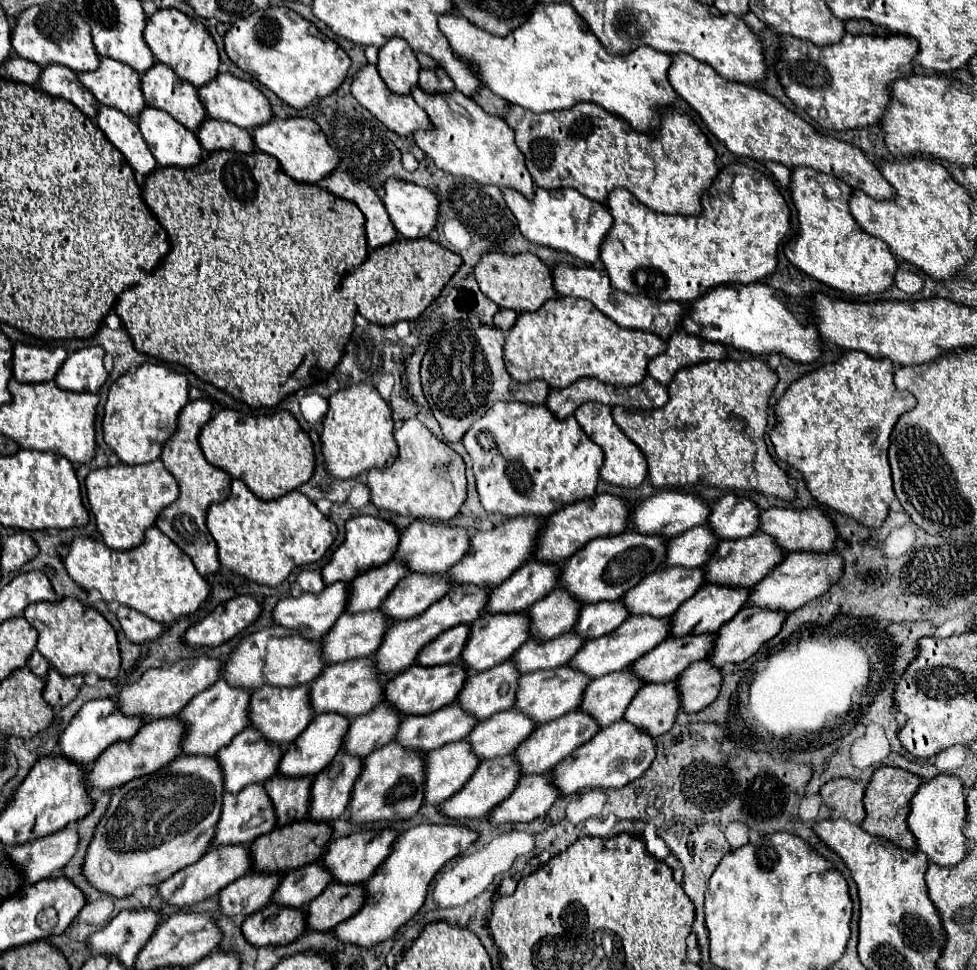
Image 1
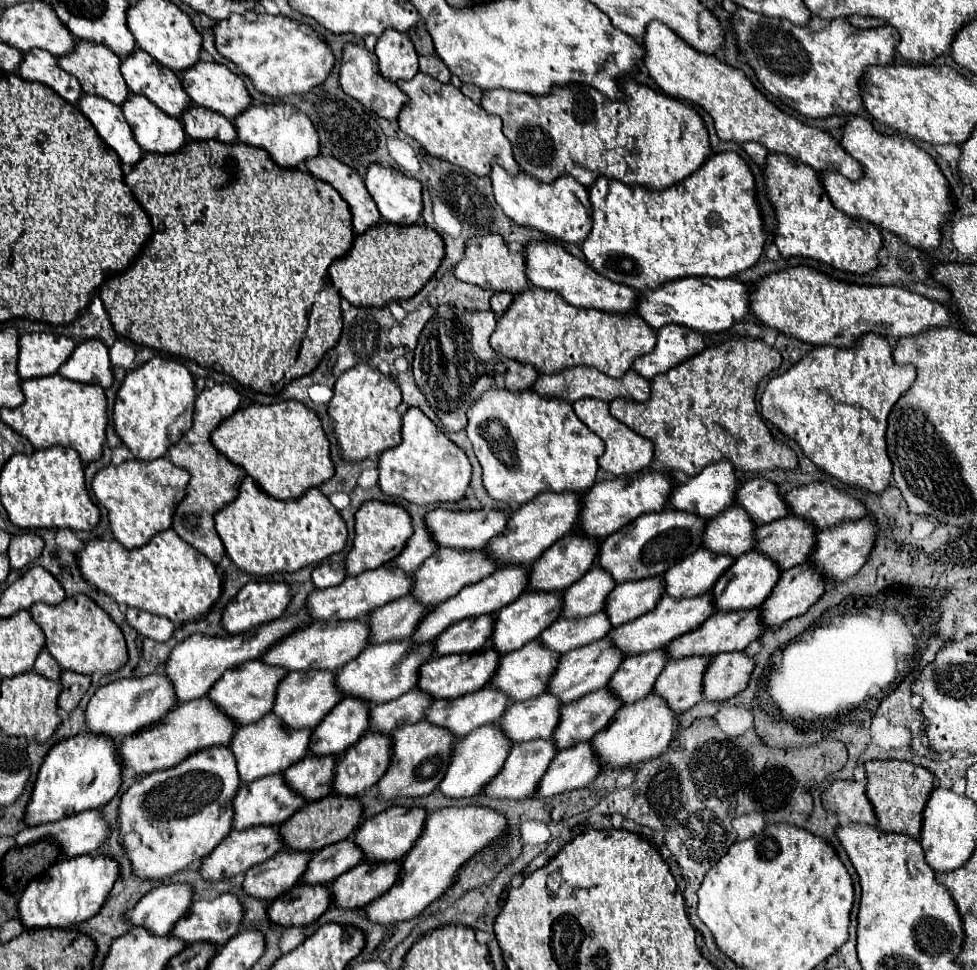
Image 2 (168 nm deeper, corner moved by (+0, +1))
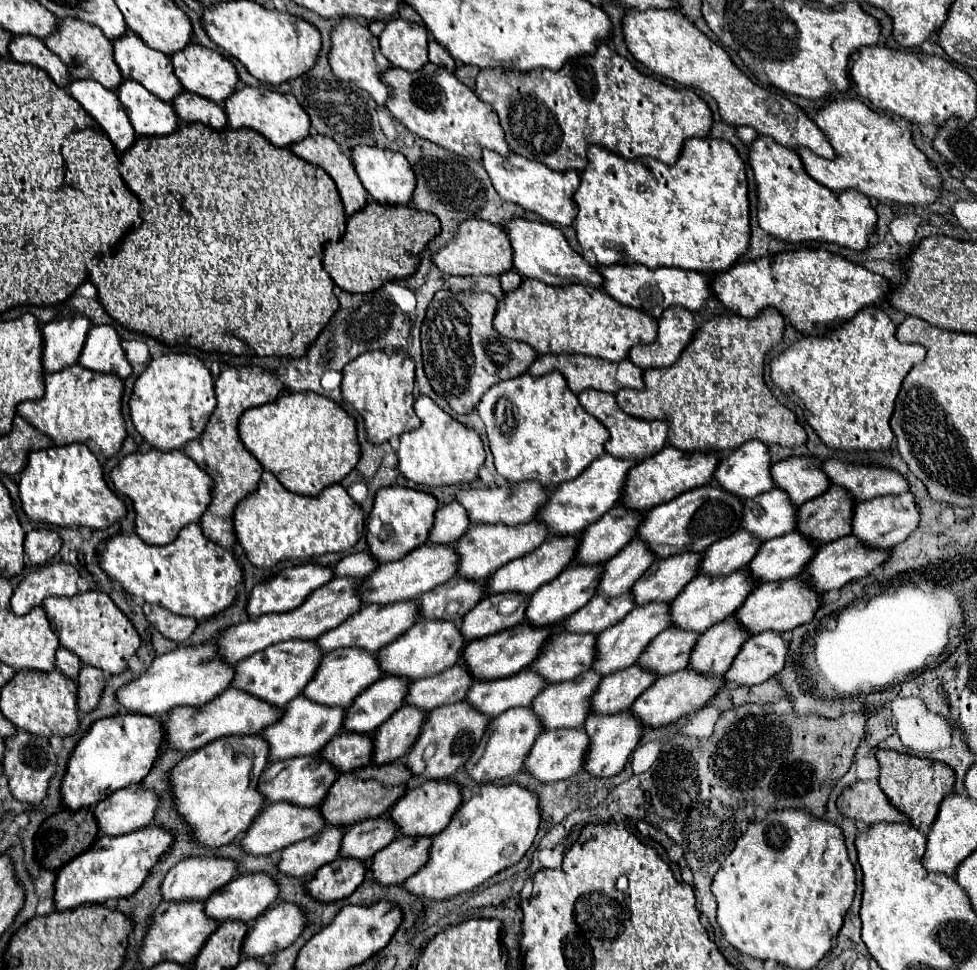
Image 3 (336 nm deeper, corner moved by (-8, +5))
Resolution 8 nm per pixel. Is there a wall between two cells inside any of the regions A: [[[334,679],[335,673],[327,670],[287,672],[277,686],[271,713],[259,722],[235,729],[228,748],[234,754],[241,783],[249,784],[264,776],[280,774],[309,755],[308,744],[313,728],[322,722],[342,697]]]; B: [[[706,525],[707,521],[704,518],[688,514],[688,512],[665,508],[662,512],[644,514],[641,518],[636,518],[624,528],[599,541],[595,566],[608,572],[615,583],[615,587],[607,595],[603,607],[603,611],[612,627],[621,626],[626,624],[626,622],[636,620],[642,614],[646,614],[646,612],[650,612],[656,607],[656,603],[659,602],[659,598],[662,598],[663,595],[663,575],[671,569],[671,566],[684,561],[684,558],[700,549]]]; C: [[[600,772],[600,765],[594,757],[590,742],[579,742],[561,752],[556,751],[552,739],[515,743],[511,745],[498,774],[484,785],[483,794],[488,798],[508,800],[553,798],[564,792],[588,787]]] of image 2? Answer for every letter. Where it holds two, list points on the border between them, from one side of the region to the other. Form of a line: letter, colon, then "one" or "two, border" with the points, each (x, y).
A: two, border (271, 713), (292, 729), (312, 729)
B: two, border (662, 577), (652, 576), (645, 577), (642, 580), (626, 580), (615, 585)
C: two, border (557, 752), (537, 783), (532, 794), (533, 796)

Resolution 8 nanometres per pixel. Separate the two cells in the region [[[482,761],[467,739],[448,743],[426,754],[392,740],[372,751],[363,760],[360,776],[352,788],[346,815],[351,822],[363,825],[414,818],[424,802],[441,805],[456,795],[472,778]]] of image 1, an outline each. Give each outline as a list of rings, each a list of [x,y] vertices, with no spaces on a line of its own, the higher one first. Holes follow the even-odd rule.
[[[467,739],[428,751],[425,754],[424,801],[441,805],[456,795],[472,778],[482,761]]]
[[[392,740],[372,751],[363,760],[360,776],[352,788],[346,815],[351,822],[363,825],[414,818],[425,802],[425,775],[425,753]]]

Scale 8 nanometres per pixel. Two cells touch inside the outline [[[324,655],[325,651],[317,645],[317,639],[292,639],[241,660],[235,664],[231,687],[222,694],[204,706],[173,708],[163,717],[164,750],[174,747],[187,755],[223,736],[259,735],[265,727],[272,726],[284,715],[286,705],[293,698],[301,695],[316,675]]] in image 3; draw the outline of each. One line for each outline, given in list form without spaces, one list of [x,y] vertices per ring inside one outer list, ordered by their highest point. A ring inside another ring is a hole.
[[[317,639],[285,640],[235,664],[231,687],[244,690],[244,693],[252,694],[252,697],[260,701],[266,701],[274,708],[285,709],[293,698],[301,695],[301,691],[304,691],[313,675],[316,675],[316,669],[324,655],[325,651],[317,645]]]
[[[229,687],[204,706],[182,706],[169,711],[163,717],[164,750],[174,747],[187,755],[223,736],[259,735],[265,727],[277,722],[281,715],[284,715],[284,709],[274,708],[268,702],[252,697],[252,694],[244,693],[244,690]]]

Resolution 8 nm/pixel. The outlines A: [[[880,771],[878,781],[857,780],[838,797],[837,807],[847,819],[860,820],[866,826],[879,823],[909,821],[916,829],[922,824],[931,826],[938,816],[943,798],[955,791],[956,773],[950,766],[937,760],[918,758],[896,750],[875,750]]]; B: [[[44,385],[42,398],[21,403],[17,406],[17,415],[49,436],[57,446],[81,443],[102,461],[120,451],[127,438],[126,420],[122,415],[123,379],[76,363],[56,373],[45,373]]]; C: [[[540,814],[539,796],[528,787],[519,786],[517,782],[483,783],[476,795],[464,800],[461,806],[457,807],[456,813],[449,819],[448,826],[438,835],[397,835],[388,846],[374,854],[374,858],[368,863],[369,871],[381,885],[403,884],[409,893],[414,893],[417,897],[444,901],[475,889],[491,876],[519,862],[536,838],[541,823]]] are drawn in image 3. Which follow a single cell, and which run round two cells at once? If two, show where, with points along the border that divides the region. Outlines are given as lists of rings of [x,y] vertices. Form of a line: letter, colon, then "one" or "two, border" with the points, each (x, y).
A: two, border (878, 781), (879, 787), (890, 803), (899, 809), (909, 820)
B: one
C: two, border (433, 837), (428, 848), (427, 861), (402, 883)

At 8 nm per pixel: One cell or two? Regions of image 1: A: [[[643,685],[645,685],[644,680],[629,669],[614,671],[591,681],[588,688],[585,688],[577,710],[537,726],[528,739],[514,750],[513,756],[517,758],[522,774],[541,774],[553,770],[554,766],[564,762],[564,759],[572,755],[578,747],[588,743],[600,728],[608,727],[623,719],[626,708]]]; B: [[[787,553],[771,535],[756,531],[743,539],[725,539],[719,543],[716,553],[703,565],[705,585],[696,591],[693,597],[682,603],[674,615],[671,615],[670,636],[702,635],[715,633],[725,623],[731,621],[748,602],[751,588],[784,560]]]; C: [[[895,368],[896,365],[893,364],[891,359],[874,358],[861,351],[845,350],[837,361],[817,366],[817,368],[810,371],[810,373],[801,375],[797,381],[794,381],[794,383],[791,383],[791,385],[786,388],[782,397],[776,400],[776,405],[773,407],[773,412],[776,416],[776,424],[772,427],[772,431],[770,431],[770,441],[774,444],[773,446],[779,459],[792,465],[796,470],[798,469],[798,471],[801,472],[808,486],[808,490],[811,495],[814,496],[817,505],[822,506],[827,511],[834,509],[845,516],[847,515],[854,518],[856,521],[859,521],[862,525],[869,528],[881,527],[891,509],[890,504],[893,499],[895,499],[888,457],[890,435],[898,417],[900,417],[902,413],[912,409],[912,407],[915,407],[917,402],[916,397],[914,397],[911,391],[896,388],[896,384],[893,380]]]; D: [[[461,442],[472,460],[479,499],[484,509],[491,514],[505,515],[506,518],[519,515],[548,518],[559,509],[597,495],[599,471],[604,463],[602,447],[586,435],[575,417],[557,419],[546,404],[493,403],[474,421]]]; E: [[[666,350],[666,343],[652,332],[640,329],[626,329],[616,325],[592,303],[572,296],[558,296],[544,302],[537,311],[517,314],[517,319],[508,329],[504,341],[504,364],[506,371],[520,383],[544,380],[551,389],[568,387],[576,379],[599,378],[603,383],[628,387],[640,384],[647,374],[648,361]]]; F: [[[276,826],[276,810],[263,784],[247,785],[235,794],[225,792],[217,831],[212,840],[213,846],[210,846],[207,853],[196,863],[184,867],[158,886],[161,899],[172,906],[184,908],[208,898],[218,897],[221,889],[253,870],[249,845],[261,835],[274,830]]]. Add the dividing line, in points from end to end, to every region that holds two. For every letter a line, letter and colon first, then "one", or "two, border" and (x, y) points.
A: two, border (578, 708), (587, 712), (600, 727)
B: two, border (705, 584), (716, 582), (720, 585), (739, 585), (750, 588)
C: one
D: one
E: one
F: two, border (213, 846), (229, 843), (242, 843), (248, 846)

